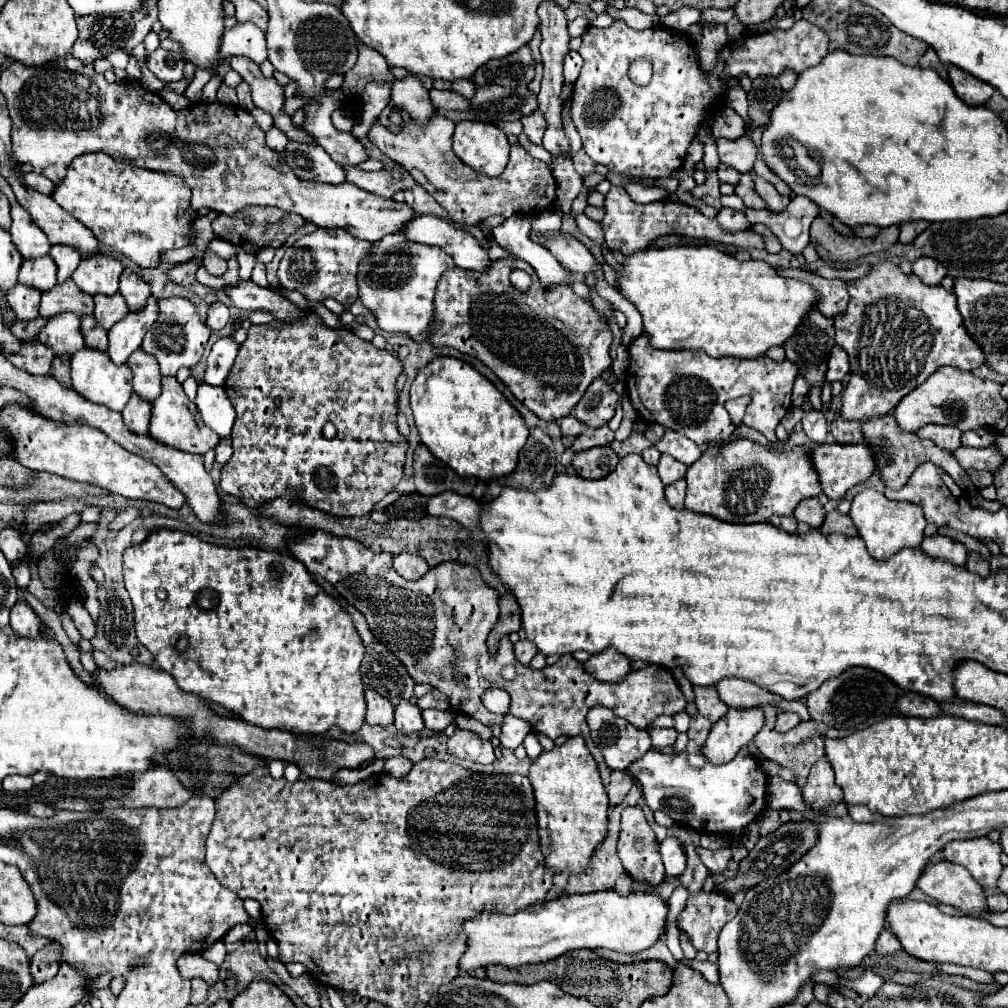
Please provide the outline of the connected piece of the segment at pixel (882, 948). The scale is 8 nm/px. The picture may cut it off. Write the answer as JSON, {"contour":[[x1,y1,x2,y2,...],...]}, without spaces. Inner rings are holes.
{"contour":[[884,929,882,935,876,941,876,953,878,955,892,955,892,953,896,953,900,949,902,949,902,945,898,945,898,939,890,931]]}

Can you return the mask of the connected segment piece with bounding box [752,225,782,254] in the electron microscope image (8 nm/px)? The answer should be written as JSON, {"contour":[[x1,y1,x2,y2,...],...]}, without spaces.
{"contour":[[754,225,752,227,752,231,756,231,756,233,760,233,762,235,762,239,764,239,764,247,766,247,766,251,771,254,780,253,780,249,782,249,782,245,778,243,778,239,764,227,764,225]]}

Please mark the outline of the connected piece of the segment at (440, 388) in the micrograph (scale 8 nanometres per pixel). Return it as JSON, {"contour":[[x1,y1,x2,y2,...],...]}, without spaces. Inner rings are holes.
{"contour":[[438,357,420,369,410,387,410,407,422,443,460,477,500,479,510,475,518,463,518,453,528,439,528,427,508,399,474,367,454,357]]}

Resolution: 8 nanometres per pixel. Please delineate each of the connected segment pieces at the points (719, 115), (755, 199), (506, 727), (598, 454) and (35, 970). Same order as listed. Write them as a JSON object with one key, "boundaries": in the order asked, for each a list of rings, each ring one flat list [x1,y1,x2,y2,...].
{"boundaries":[[[722,107,714,115,712,125,714,137,726,137,726,139,740,139,746,133,744,119,730,107]],[[742,173,742,179,740,179,740,183,736,185,734,193,736,193,736,195,744,201,744,205,750,207,750,209,764,209,764,207,766,207,766,205,762,203,762,199,758,197,758,193,754,191,754,183,752,183,752,177,750,177,748,173]],[[506,715,504,725,502,725,502,735,500,735,500,743,502,747,508,749,516,749,518,745,522,745,524,737,530,733,530,725,522,719,516,719,512,715]],[[604,445,604,447,592,447,588,451,576,453,572,467,574,467,574,473,578,473,580,477,602,479,616,469,618,461,620,457,608,445]],[[50,943,48,947,40,949,30,961,30,973,32,973,34,985,40,985,40,983,52,979,58,973,60,961,62,961,62,953,60,953,58,943]]]}

